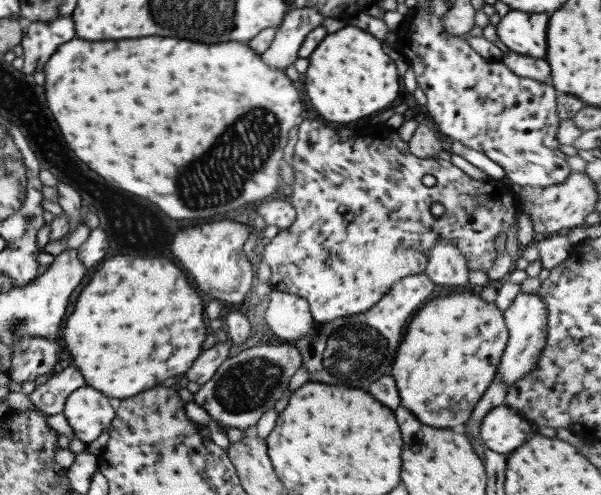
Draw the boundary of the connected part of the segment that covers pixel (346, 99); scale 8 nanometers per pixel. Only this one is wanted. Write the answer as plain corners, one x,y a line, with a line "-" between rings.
348,24
333,34
327,34
319,42
319,46
307,58
309,68
303,84
309,104
321,118
343,124
369,116
391,104
399,92
399,76
395,72
395,64
381,50
379,40

